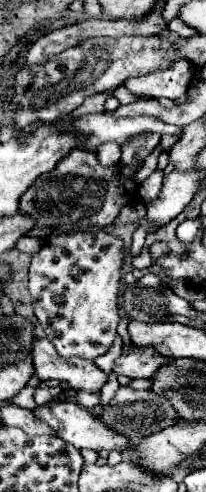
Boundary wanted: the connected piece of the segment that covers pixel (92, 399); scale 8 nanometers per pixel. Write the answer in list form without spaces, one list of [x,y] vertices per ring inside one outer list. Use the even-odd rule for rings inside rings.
[[[78,391],[76,398],[78,403],[88,410],[100,402],[100,395],[85,393],[85,391]]]

